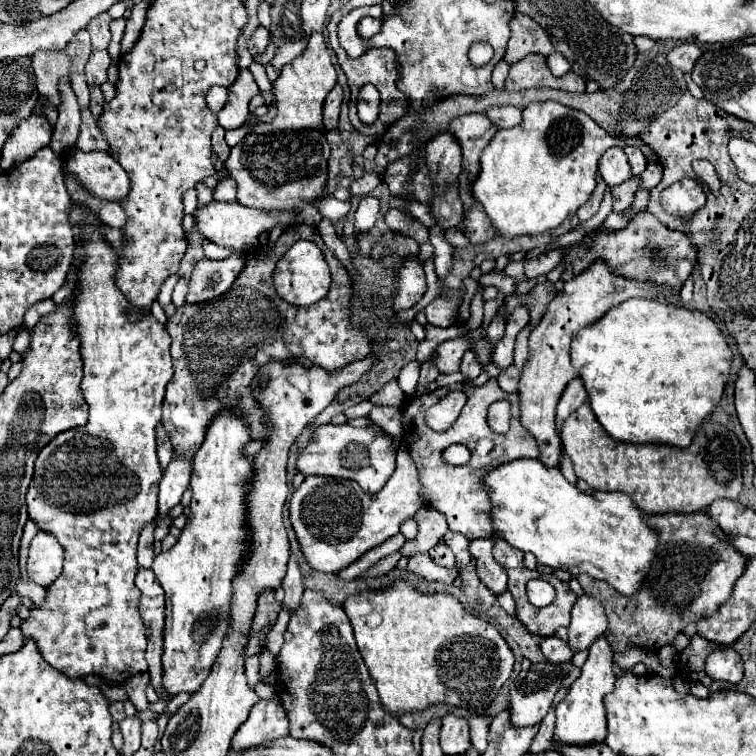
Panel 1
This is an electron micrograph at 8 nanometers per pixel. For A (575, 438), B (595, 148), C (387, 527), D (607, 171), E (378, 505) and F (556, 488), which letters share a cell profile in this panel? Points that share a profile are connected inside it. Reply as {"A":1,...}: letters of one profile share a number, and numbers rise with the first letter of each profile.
{"A":1,"B":2,"C":3,"D":4,"E":3,"F":5}

